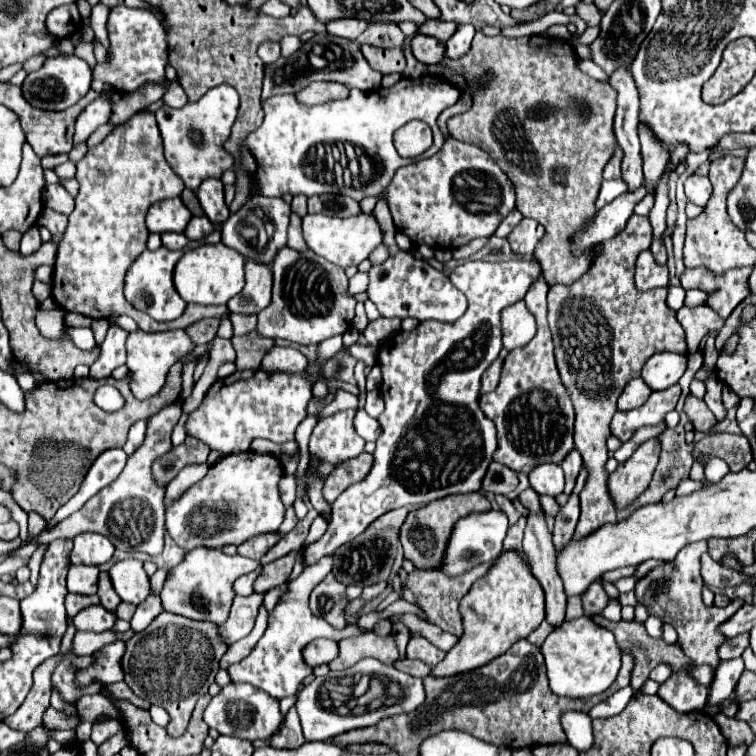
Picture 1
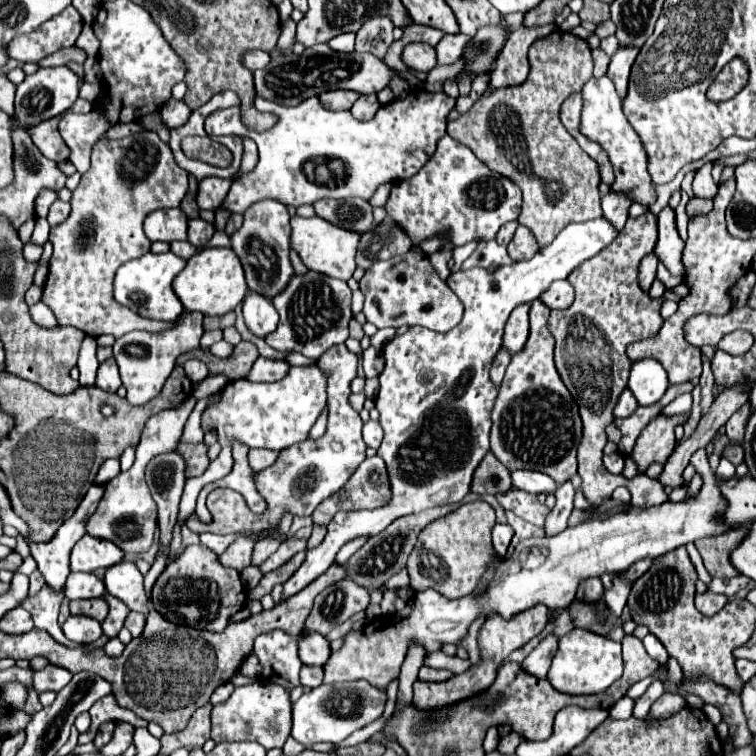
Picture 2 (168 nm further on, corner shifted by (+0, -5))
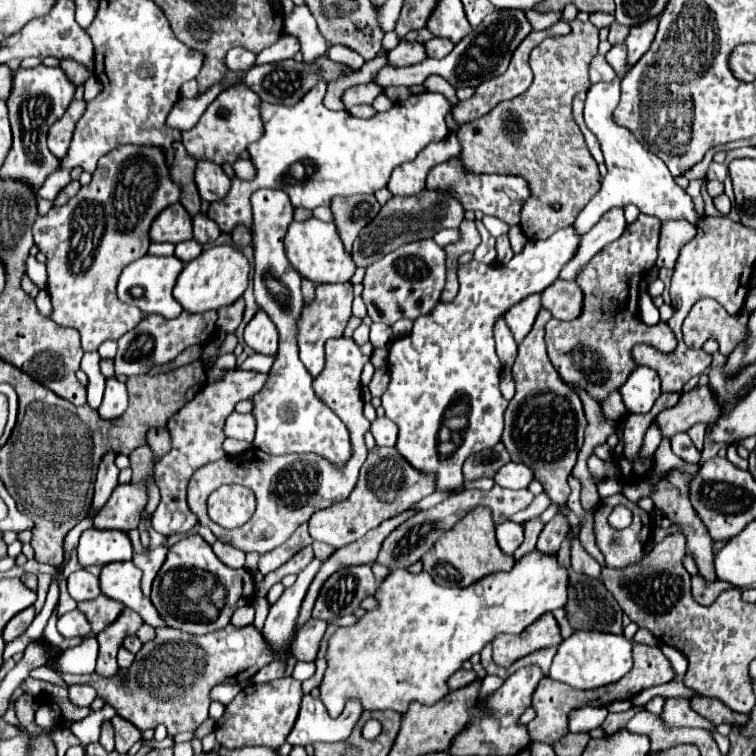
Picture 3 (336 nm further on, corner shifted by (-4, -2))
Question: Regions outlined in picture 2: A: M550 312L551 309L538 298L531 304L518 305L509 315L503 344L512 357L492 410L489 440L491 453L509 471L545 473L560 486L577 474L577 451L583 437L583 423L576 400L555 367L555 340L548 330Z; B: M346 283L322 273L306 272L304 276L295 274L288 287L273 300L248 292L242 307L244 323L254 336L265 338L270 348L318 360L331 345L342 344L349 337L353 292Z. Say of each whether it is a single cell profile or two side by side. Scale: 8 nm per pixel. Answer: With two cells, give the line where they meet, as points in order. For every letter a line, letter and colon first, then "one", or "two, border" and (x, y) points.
A: two, border (531, 304), (528, 311), (528, 336), (525, 344), (512, 354)
B: two, border (273, 300), (272, 304), (278, 314), (278, 322), (274, 330), (264, 337)

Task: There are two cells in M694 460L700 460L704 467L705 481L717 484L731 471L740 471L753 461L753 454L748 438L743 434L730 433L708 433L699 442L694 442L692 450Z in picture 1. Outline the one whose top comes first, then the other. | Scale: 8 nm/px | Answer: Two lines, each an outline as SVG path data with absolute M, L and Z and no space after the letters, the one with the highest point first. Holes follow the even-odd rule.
M708 433L699 442L694 442L692 456L694 460L700 460L702 467L710 459L720 458L730 471L743 470L753 461L748 438L735 433Z
M720 458L710 459L704 467L705 481L711 484L717 484L722 478L726 477L729 470L729 466L724 463L724 460Z

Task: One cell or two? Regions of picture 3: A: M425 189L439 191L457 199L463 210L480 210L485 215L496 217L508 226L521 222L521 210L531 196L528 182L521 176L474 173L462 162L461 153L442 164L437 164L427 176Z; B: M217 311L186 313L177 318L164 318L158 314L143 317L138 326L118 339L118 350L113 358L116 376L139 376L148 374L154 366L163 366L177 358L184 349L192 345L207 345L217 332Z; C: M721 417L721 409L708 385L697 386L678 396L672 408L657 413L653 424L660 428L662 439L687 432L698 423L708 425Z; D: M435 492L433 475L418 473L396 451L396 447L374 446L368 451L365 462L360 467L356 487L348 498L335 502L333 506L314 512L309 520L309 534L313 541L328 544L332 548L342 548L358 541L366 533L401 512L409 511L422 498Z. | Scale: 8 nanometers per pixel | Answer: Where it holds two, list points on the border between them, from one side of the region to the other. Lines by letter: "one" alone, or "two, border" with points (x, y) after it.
A: one
B: one
C: one
D: one

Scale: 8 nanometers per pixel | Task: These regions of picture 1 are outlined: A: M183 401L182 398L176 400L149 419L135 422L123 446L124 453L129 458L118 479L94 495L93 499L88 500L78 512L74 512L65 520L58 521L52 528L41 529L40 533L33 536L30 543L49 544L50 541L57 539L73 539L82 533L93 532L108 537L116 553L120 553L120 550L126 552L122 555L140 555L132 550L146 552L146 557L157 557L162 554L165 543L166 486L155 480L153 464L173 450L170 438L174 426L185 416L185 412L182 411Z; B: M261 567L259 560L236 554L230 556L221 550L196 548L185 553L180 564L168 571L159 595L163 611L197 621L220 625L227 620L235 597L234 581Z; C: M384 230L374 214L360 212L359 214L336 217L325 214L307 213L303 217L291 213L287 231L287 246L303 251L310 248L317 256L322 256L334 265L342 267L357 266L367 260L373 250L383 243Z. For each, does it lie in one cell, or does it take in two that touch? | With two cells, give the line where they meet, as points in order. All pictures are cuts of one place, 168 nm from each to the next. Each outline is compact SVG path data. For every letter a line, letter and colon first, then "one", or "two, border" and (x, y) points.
A: two, border (149, 419), (143, 441), (129, 457)
B: one
C: two, border (302, 217), (301, 229), (303, 240), (307, 247)

